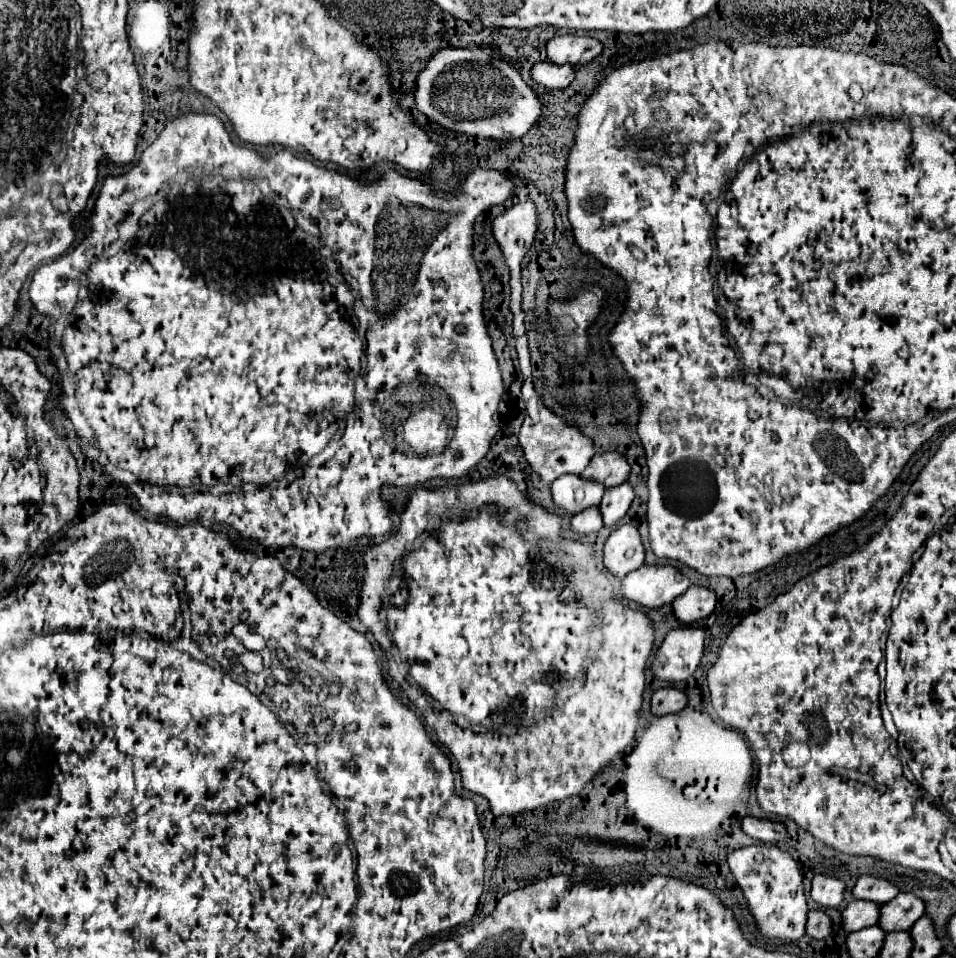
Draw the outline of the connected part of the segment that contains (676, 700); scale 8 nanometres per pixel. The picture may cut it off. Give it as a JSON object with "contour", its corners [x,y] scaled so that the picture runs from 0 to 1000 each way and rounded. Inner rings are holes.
{"contour":[[[692,717],[686,719],[682,725],[682,744],[684,746],[699,746],[699,744],[707,744],[711,740],[715,740],[720,734],[718,723],[705,717]]]}

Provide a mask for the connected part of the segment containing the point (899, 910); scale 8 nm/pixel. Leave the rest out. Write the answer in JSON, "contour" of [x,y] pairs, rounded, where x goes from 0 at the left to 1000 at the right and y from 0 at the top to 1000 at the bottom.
{"contour":[[[939,932],[933,941],[923,945],[921,955],[921,968],[927,974],[950,972],[954,963],[967,955],[967,941],[954,932]]]}

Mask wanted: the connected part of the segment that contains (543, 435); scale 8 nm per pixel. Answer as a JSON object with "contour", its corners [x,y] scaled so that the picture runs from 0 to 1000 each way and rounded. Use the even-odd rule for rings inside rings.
{"contour":[[[550,389],[550,394],[548,394],[546,412],[550,419],[550,437],[548,437],[546,448],[544,448],[544,465],[548,469],[548,475],[550,475],[550,481],[554,483],[554,487],[571,504],[577,504],[579,500],[584,500],[590,494],[607,496],[611,492],[611,487],[615,485],[615,479],[619,479],[623,473],[619,458],[609,454],[609,450],[600,442],[573,429],[567,414],[559,408],[554,389]]]}

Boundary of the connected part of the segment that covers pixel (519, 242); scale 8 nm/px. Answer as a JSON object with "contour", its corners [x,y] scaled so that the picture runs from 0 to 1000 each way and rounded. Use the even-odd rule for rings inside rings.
{"contour":[[[542,212],[538,216],[533,216],[527,224],[519,227],[515,233],[517,239],[517,247],[529,268],[529,275],[533,279],[536,291],[536,314],[533,314],[533,323],[538,327],[538,350],[540,350],[540,366],[542,373],[554,373],[552,368],[552,352],[550,352],[550,343],[548,343],[548,325],[546,325],[546,295],[544,295],[544,275],[548,270],[548,266],[552,264],[552,260],[559,256],[561,249],[561,241],[563,241],[563,220],[559,212]]]}

